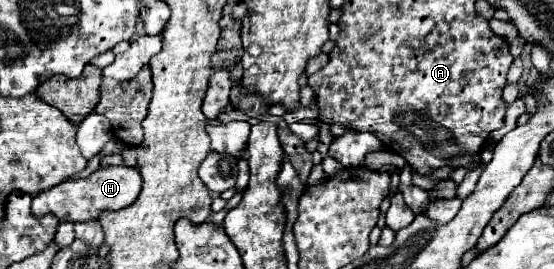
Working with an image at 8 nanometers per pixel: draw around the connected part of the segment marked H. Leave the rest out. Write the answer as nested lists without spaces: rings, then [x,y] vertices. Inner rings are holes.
[[[106,165],[84,179],[66,179],[46,191],[40,191],[32,199],[32,211],[36,215],[54,213],[58,219],[68,219],[68,221],[96,219],[100,211],[122,209],[122,207],[128,207],[130,203],[134,203],[140,189],[142,189],[142,177],[140,177],[138,167]]]

